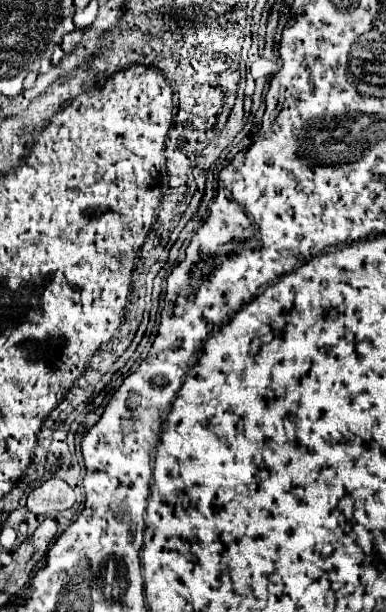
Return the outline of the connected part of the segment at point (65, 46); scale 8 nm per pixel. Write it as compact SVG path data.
M84 27L81 30L74 30L63 37L61 48L65 54L70 53L75 45L81 41L82 35L87 28Z

